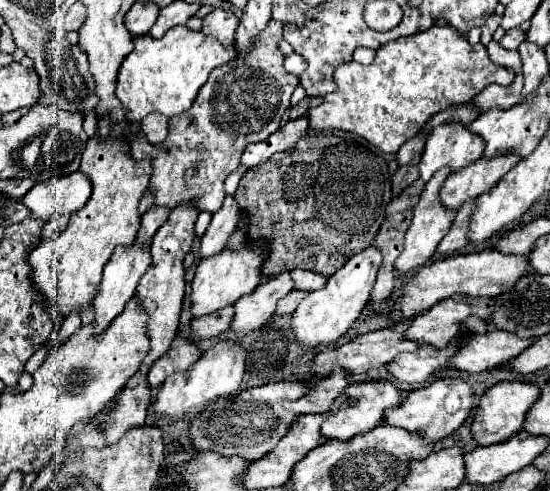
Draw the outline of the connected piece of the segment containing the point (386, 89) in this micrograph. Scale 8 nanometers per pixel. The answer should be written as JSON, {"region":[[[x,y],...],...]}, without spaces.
{"region":[[[432,27],[428,31],[420,31],[386,43],[378,49],[376,59],[370,65],[360,65],[356,61],[340,65],[334,71],[334,81],[336,91],[328,93],[318,107],[312,107],[308,111],[310,127],[316,131],[352,131],[364,137],[368,143],[376,145],[384,153],[398,153],[398,149],[408,139],[412,139],[434,113],[450,105],[468,103],[470,99],[474,99],[474,95],[478,95],[478,91],[486,89],[490,83],[510,85],[514,81],[514,73],[492,63],[482,43],[470,45],[466,35],[454,31],[452,27]]]}

